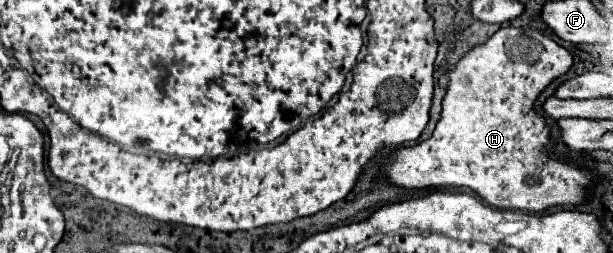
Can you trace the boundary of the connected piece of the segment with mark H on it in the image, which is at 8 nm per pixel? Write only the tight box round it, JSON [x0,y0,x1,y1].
[383,28,595,213]

